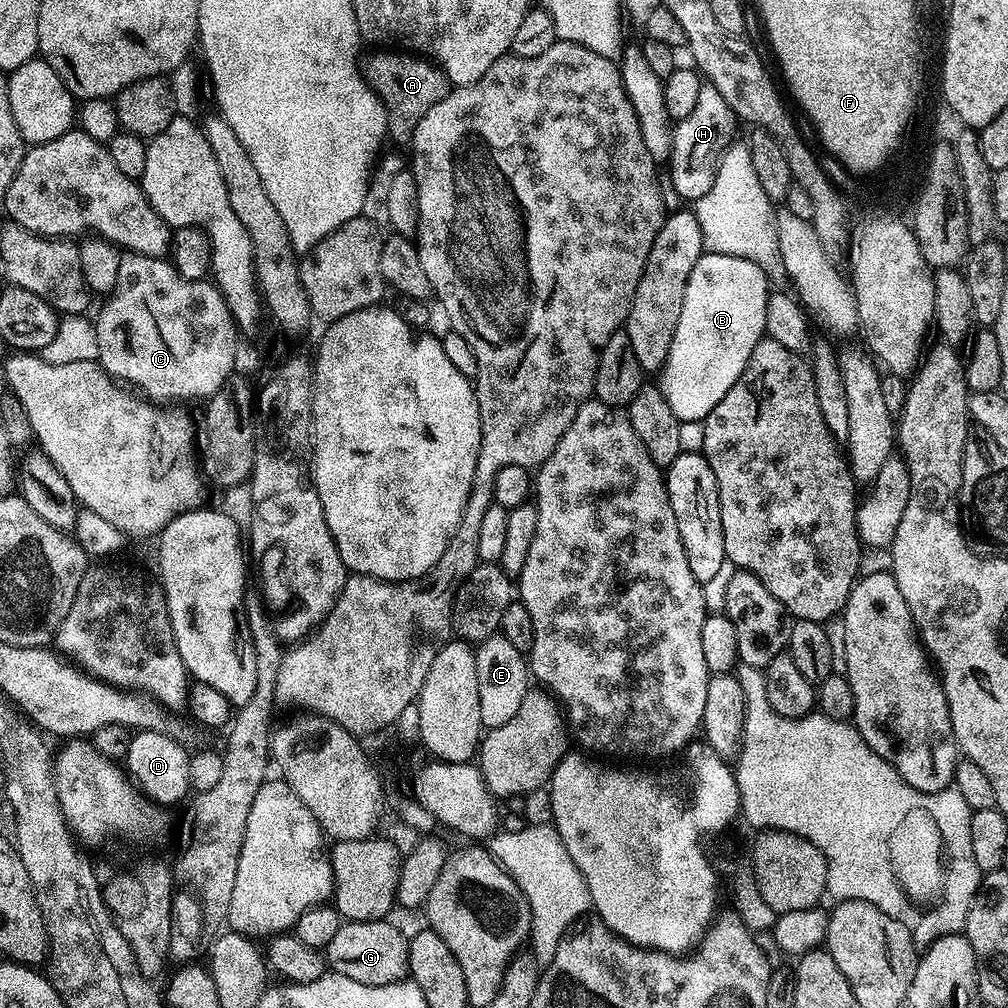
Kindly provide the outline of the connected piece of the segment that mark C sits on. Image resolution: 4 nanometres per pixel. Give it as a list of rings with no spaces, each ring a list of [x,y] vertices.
[[[128,252],[120,257],[116,281],[106,299],[94,323],[98,363],[109,376],[137,384],[132,386],[158,402],[207,398],[227,385],[228,375],[234,372],[238,329],[215,283],[182,278],[172,263],[159,256]]]

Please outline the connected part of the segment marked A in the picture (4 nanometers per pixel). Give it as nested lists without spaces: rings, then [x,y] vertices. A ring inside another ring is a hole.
[[[372,50],[360,61],[360,73],[382,102],[388,119],[388,136],[396,144],[411,145],[412,135],[418,130],[418,122],[426,118],[433,106],[438,106],[450,91],[444,69],[431,59],[403,50]]]

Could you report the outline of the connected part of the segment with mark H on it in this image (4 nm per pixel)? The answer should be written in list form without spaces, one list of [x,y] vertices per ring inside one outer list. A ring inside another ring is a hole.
[[[701,83],[698,90],[698,103],[686,118],[675,121],[672,130],[672,188],[684,200],[695,202],[702,198],[702,194],[710,191],[714,186],[716,165],[728,145],[733,143],[736,132],[736,116],[733,105],[718,94],[713,84]]]

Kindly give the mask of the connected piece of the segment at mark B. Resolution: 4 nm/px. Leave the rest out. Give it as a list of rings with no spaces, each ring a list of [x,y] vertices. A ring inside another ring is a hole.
[[[705,251],[694,262],[686,294],[682,294],[678,326],[674,326],[664,366],[658,373],[660,393],[680,421],[704,421],[710,410],[726,398],[726,390],[738,382],[754,346],[765,339],[769,295],[766,274],[746,258]]]

